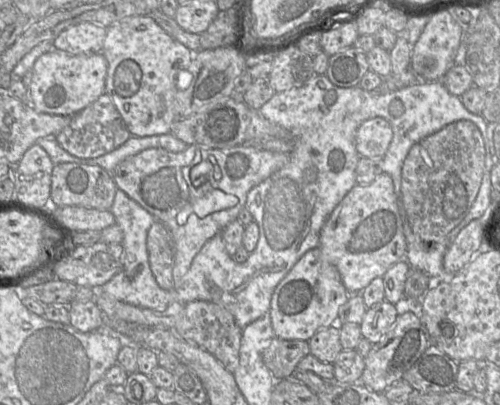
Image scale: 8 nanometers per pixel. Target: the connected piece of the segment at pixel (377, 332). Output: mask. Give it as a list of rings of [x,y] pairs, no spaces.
[[[383,300],[381,303],[367,308],[360,324],[361,334],[371,344],[377,344],[394,326],[398,313],[394,304]]]

